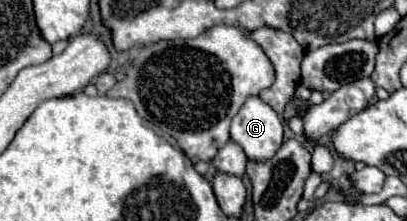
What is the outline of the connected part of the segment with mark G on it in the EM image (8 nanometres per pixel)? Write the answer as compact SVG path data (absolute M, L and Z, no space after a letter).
M249 97L231 121L231 139L245 151L249 161L269 161L283 143L279 115L259 97Z

